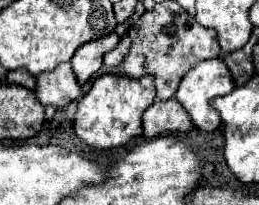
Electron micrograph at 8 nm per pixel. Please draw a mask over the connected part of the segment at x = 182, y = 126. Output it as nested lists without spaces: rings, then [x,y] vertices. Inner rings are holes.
[[[176,98],[154,102],[142,116],[144,136],[148,140],[158,138],[162,134],[188,132],[188,130],[192,130],[192,126],[194,124],[192,124],[188,112],[180,106],[180,102]]]

